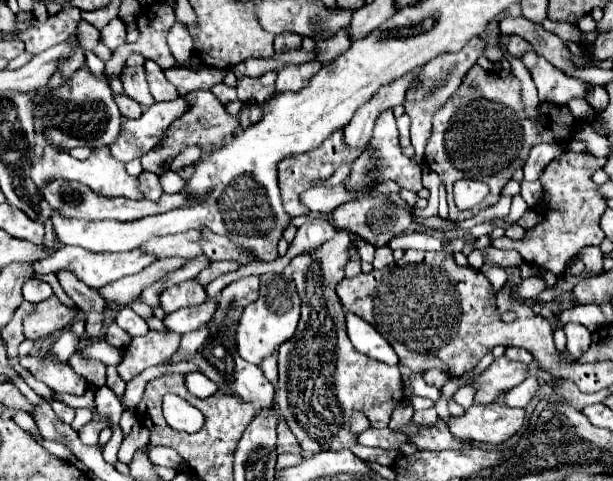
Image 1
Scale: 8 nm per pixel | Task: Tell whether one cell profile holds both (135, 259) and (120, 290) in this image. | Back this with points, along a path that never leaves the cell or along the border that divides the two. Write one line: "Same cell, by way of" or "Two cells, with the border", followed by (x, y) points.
Two cells, with the border (97, 289), (113, 284), (116, 280), (121, 280), (126, 276), (138, 274), (138, 272), (153, 264), (157, 259)

